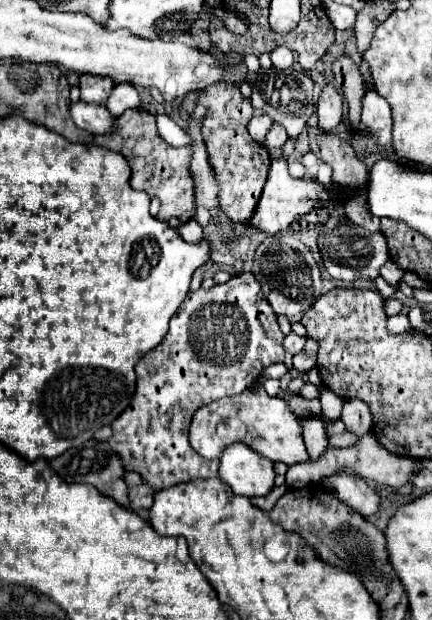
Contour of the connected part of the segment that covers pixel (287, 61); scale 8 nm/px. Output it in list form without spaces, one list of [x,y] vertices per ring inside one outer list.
[[[277,47],[271,51],[271,61],[279,69],[289,69],[293,65],[293,53],[287,47]]]

